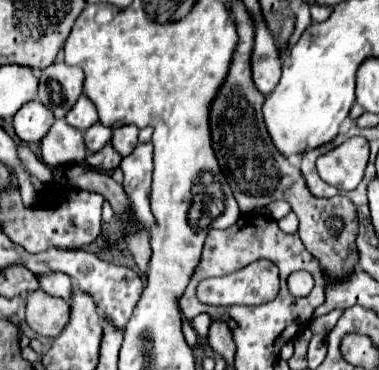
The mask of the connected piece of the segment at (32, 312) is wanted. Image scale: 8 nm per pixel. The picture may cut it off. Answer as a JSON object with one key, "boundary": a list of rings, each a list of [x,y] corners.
{"boundary":[[[42,290],[30,292],[26,296],[26,322],[28,326],[40,334],[56,338],[62,328],[66,328],[70,318],[70,306],[54,296],[48,296]]]}

